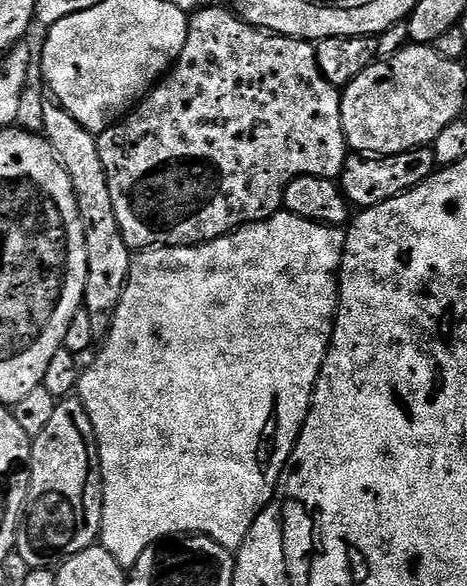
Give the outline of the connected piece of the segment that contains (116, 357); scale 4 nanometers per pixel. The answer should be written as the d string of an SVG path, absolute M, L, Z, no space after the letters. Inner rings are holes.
M285 209L278 212L270 219L259 223L248 223L245 227L237 228L230 234L213 239L207 243L196 243L193 247L151 247L142 249L133 256L130 265L130 276L126 282L124 293L120 297L120 305L116 309L116 317L110 326L110 332L101 340L97 348L98 356L90 363L90 368L83 370L78 376L76 388L77 398L82 400L84 409L88 409L88 421L92 421L94 440L98 446L98 469L102 472L102 534L100 545L116 557L116 561L123 569L129 569L136 565L140 553L148 549L153 543L160 543L163 539L177 537L179 535L206 535L212 541L224 545L230 552L237 552L242 542L248 537L256 517L273 500L275 490L278 486L278 478L286 468L288 457L296 445L298 435L302 431L304 421L310 412L310 402L314 396L314 386L322 372L322 366L326 360L326 351L330 347L330 338L334 332L334 317L338 314L338 273L342 269L342 250L346 244L345 230L336 227L325 227L323 223L304 221L304 217L296 217L292 212Z

